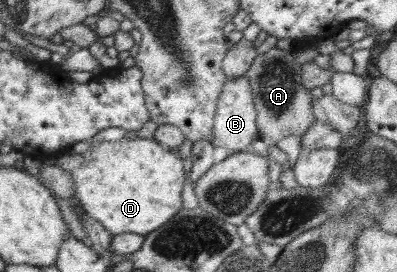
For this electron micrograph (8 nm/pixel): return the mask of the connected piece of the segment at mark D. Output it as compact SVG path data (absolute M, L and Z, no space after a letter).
M124 137L113 142L104 140L84 153L60 154L53 163L72 174L80 208L96 221L100 221L113 236L129 232L146 237L148 233L166 225L172 216L183 209L181 193L186 180L184 161L177 155L176 150L164 148L156 140L139 137Z

